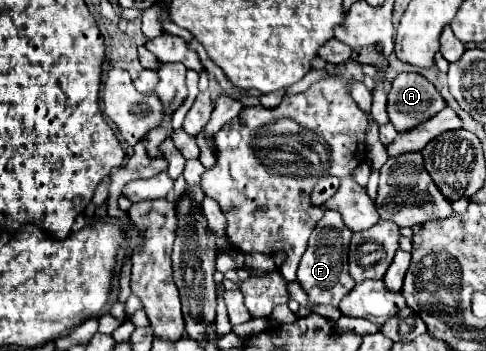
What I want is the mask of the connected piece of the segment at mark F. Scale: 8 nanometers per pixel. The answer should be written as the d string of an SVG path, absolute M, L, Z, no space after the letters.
M326 210L324 218L314 228L308 240L308 248L298 266L298 282L310 296L308 306L318 306L318 304L338 306L340 300L354 288L356 282L350 278L346 270L346 254L352 234L354 232L342 222L342 214L338 214L336 210Z

